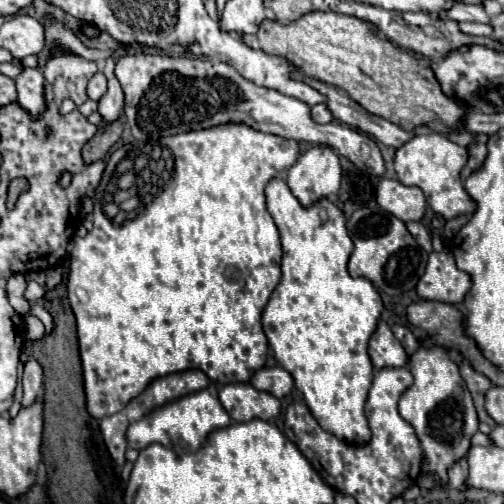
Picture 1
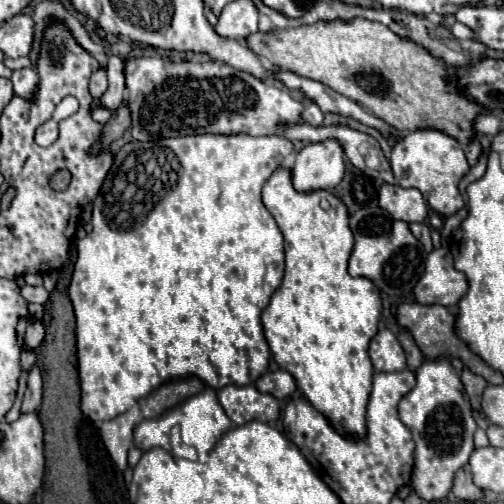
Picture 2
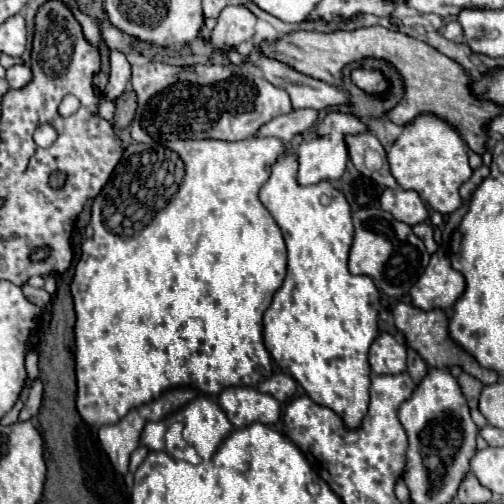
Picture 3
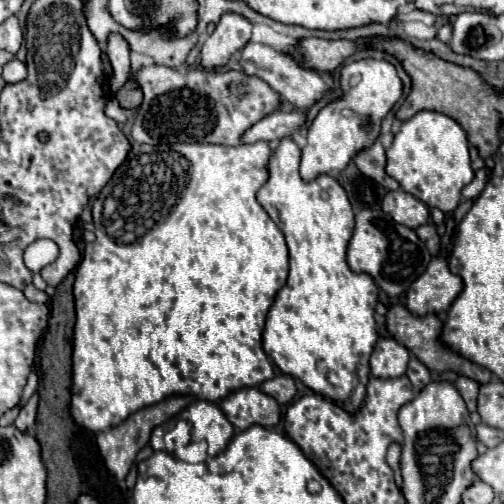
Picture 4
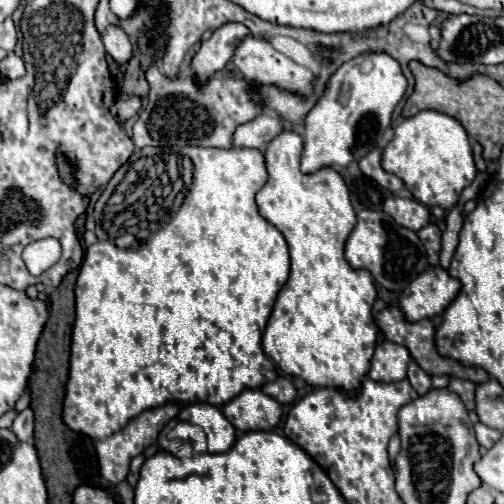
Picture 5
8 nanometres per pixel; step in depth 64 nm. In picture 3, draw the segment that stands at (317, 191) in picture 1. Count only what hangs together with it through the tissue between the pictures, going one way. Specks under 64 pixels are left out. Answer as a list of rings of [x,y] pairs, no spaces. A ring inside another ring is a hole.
[[[346,112],[328,114],[316,126],[316,134],[320,138],[312,138],[312,140],[300,144],[300,148],[298,148],[298,154],[296,154],[296,160],[298,160],[298,184],[300,186],[310,186],[310,184],[318,184],[322,180],[328,180],[328,182],[338,180],[344,174],[346,162],[348,162],[344,134],[358,134],[358,132],[366,132],[366,126],[356,116],[346,114]]]

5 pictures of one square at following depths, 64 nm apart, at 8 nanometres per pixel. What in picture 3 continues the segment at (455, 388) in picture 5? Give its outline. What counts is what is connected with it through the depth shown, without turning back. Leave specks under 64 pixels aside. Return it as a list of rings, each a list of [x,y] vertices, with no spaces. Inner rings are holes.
[[[462,372],[458,376],[458,384],[460,384],[460,388],[462,388],[462,392],[464,392],[466,400],[468,400],[468,406],[478,408],[478,398],[480,398],[480,392],[482,392],[484,384],[480,380],[476,380],[474,376],[466,374],[466,372]]]

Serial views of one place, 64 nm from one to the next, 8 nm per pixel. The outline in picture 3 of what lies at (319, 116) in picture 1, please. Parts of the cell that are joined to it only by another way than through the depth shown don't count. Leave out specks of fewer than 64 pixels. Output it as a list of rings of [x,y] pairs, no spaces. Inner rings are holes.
[[[300,108],[300,110],[294,110],[290,114],[270,120],[268,124],[264,124],[260,128],[258,136],[276,136],[288,144],[296,134],[312,130],[316,126],[316,122],[318,122],[318,110]]]

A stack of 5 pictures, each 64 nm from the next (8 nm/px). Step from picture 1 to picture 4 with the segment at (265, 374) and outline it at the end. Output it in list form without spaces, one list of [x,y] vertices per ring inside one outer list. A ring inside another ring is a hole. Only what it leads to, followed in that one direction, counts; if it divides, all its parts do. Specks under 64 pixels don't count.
[[[278,374],[272,380],[266,380],[264,384],[260,384],[260,390],[264,394],[272,396],[278,404],[288,404],[296,396],[294,378],[286,376],[286,374]]]

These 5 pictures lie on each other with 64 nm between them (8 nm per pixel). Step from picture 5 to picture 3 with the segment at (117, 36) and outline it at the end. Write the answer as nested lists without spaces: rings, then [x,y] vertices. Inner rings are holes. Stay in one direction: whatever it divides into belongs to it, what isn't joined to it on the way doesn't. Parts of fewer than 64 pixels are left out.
[[[114,50],[110,54],[110,80],[102,96],[112,102],[118,100],[126,92],[128,82],[130,82],[130,64],[122,52]]]

